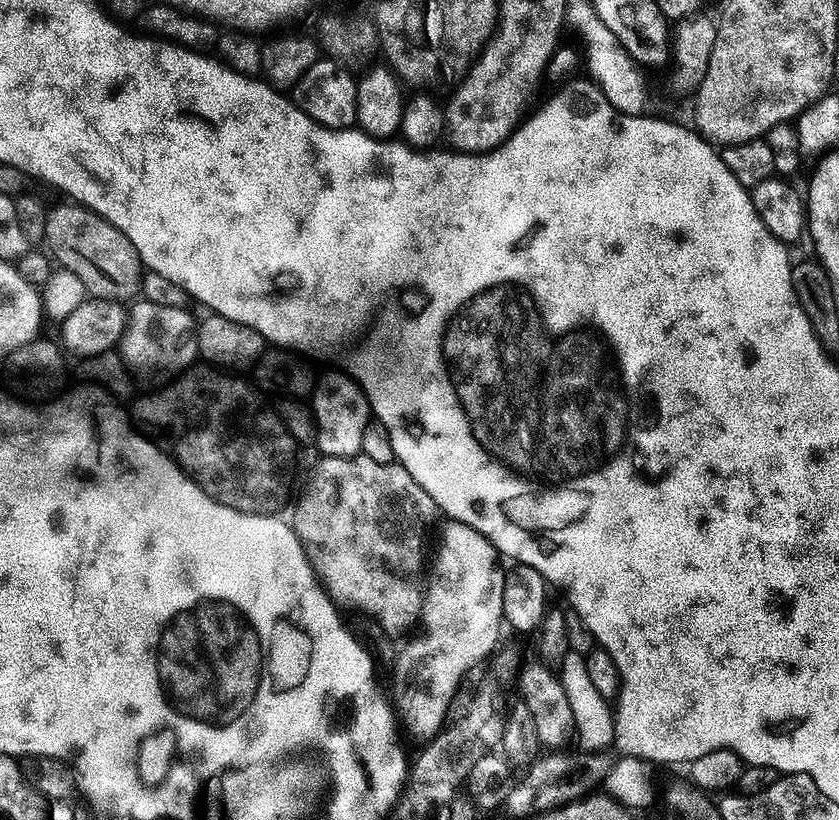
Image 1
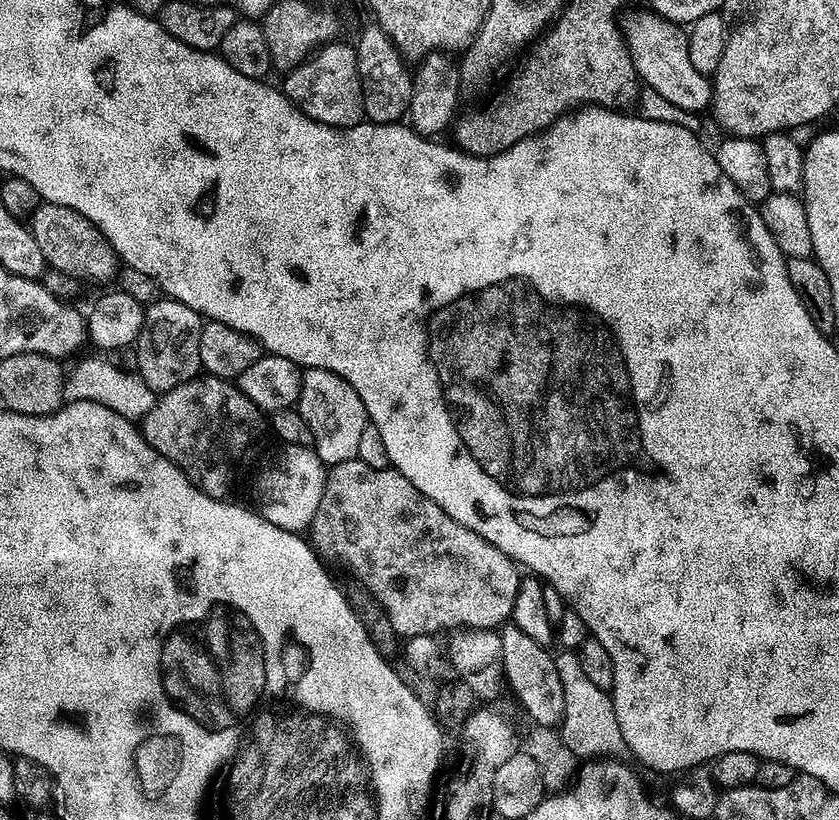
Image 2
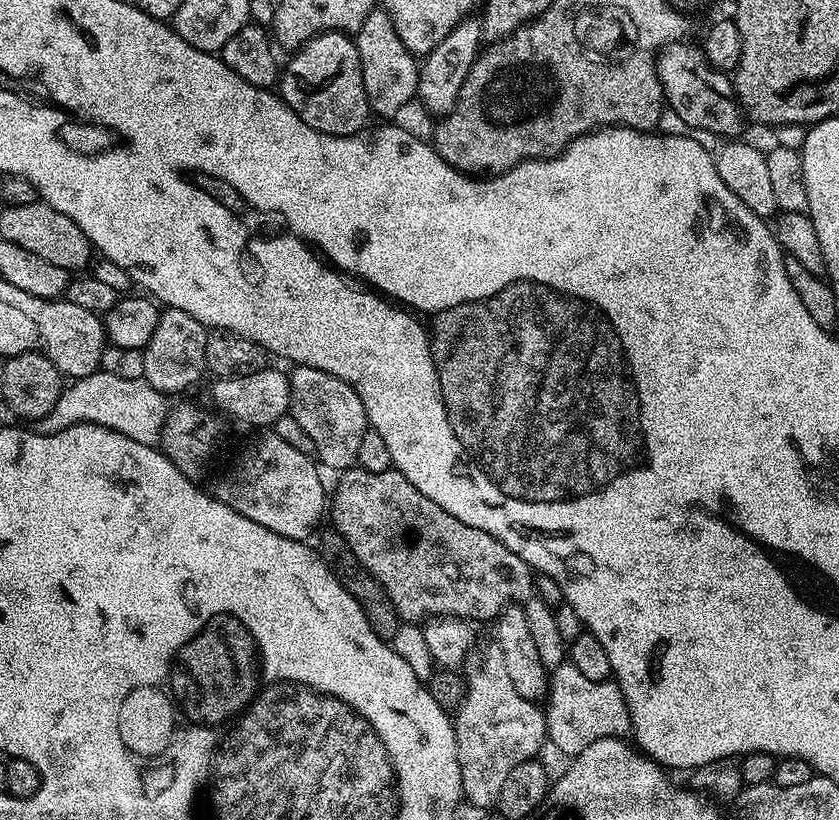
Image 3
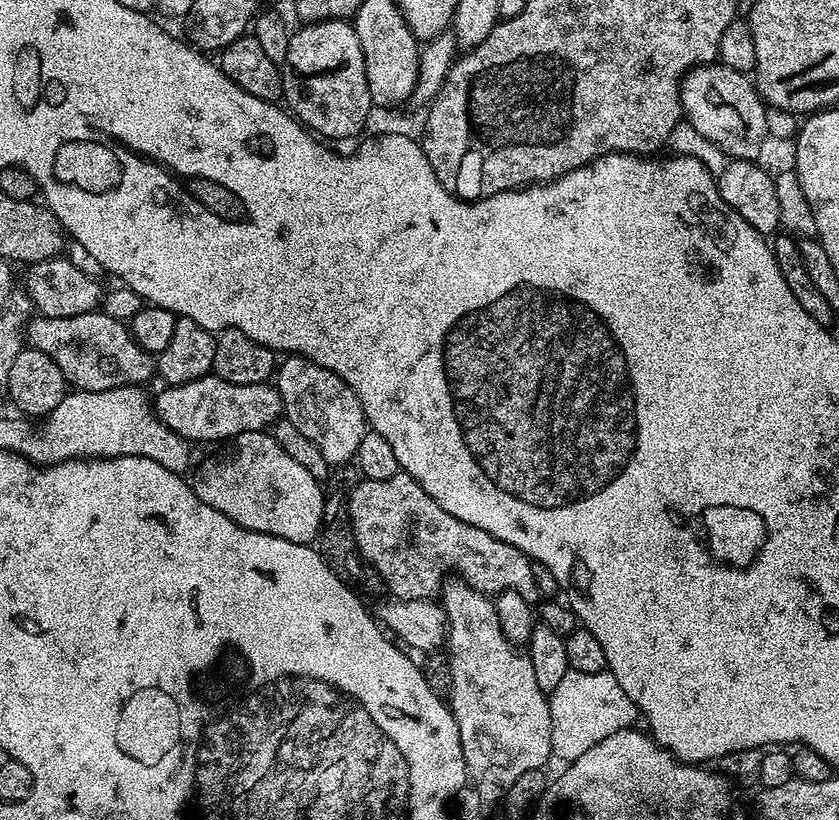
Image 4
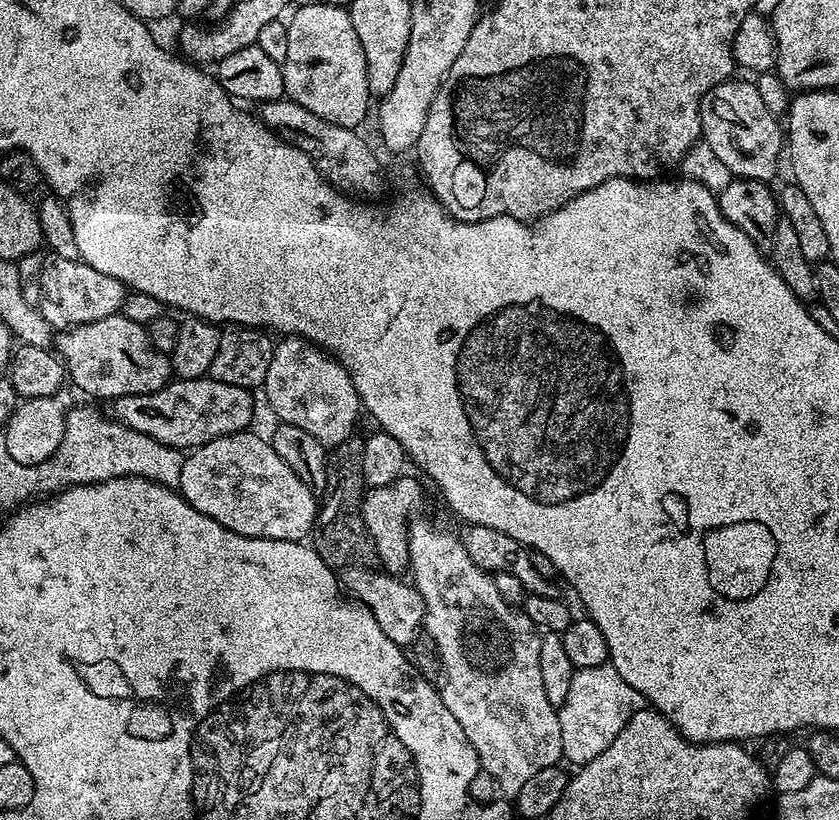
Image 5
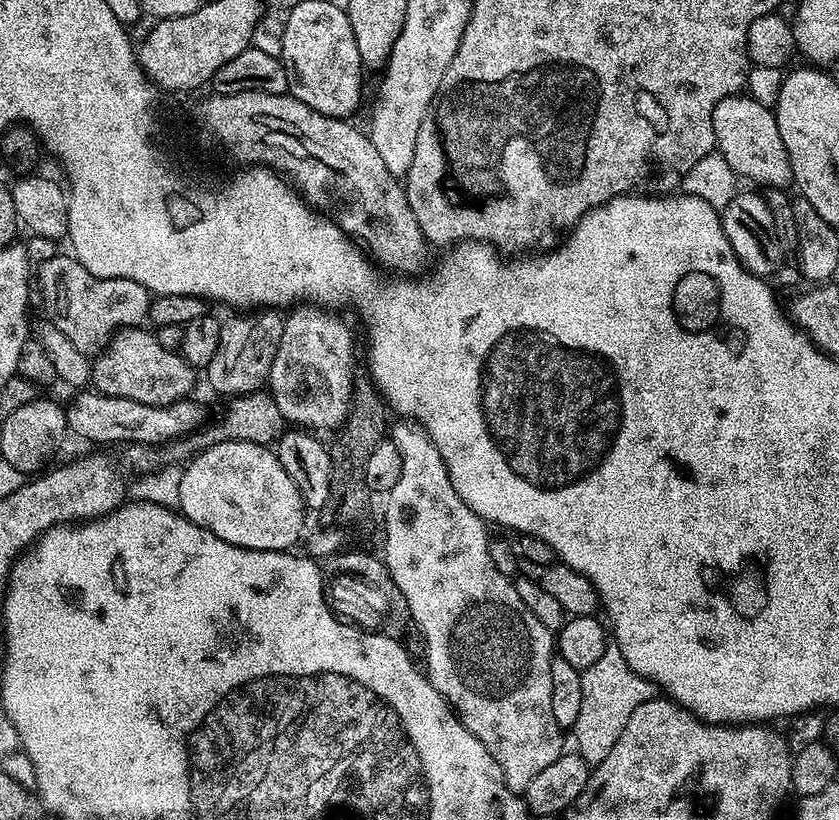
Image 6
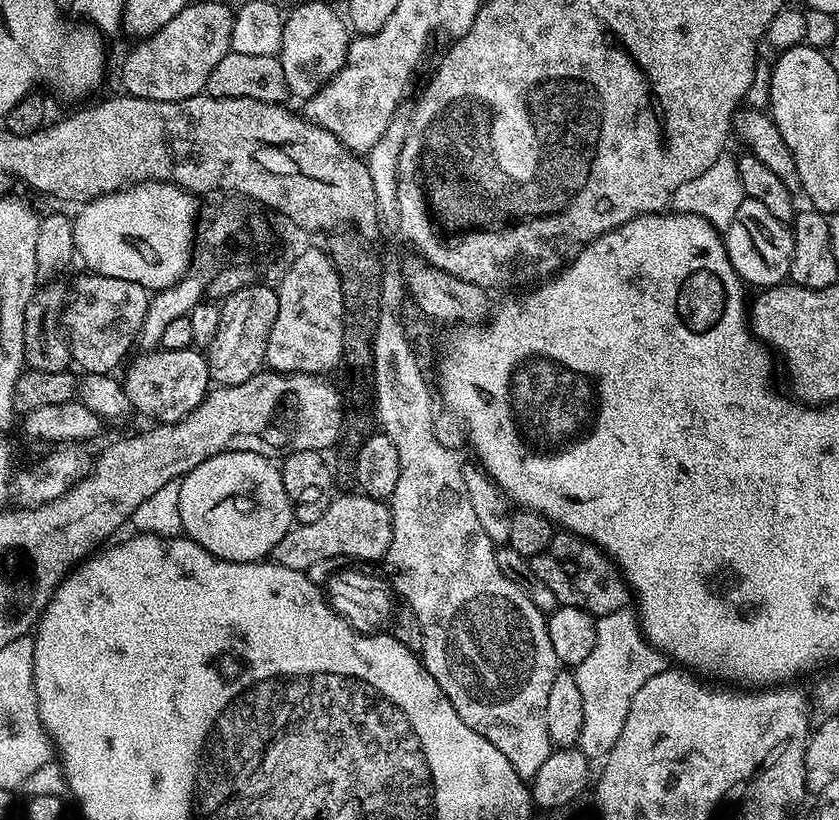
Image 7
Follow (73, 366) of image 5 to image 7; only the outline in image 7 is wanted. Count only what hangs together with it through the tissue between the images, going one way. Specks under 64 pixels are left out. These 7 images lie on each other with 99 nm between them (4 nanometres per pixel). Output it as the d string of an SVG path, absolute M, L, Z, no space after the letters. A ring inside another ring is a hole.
M195 347L182 350L148 350L143 355L144 357L137 364L130 365L131 363L129 363L127 365L128 373L122 376L124 389L133 409L137 413L140 411L142 415L149 416L152 419L149 421L156 424L173 424L186 418L186 414L190 414L190 410L194 410L194 406L198 406L204 395L210 391L207 355Z

